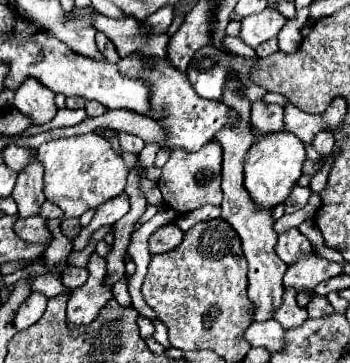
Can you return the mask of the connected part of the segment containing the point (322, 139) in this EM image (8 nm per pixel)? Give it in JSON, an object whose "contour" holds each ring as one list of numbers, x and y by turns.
{"contour":[[319,131,313,137,313,147,321,155,331,155,331,151,333,151,333,135,329,135,329,131]]}

